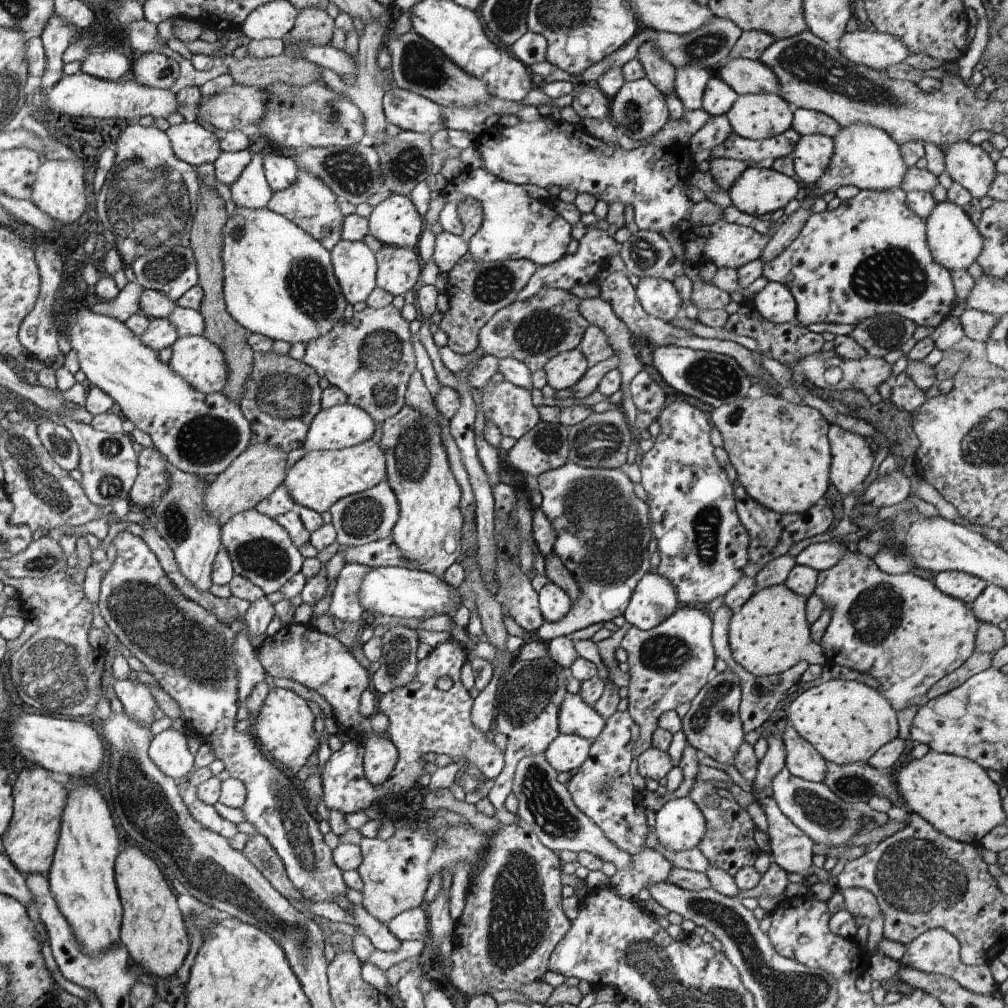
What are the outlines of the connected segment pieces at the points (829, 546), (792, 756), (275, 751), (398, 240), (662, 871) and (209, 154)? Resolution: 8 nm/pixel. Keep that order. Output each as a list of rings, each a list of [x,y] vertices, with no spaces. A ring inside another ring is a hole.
[[[840,540],[812,543],[795,556],[798,565],[806,565],[817,571],[825,571],[837,565],[848,553],[848,546]]]
[[[788,722],[783,732],[783,743],[787,750],[785,767],[794,777],[800,777],[807,781],[823,783],[827,763],[822,755],[804,740],[793,726]]]
[[[270,689],[258,716],[252,718],[251,732],[257,736],[258,742],[261,742],[262,750],[275,758],[280,765],[286,765],[292,776],[306,764],[312,752],[317,752],[320,745],[319,737],[314,731],[315,716],[312,716],[306,701],[290,689]]]
[[[390,195],[369,216],[369,232],[382,245],[416,249],[425,225],[412,201],[404,195]]]
[[[649,847],[631,857],[631,868],[616,871],[610,879],[610,888],[628,900],[636,900],[638,892],[646,885],[666,881],[674,868],[662,853]]]
[[[184,121],[166,130],[179,159],[195,167],[214,162],[224,152],[216,132],[211,132],[196,121]]]

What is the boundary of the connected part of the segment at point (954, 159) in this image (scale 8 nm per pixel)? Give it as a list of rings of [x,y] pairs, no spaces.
[[[969,141],[949,144],[945,156],[946,172],[954,183],[965,186],[973,197],[982,198],[988,194],[996,172],[995,163],[980,145]]]

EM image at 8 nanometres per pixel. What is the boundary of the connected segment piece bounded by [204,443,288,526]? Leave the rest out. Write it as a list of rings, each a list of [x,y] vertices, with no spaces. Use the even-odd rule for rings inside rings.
[[[270,443],[250,444],[224,473],[218,475],[216,481],[206,485],[205,513],[217,518],[222,526],[237,514],[254,509],[258,502],[284,484],[288,475],[286,460],[287,452],[282,447]]]

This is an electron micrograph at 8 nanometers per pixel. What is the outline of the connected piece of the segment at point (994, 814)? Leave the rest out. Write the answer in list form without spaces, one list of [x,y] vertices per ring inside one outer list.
[[[930,749],[920,759],[913,759],[897,773],[896,788],[909,807],[938,832],[953,841],[980,844],[981,838],[995,826],[1004,825],[1005,812],[999,786],[979,764],[970,759]]]

